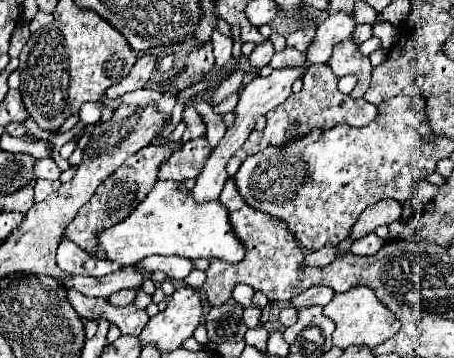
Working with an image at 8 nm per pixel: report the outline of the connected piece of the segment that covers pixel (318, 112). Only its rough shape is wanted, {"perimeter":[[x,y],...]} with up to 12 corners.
{"perimeter":[[328,64],[304,74],[304,88],[266,114],[228,160],[234,176],[244,158],[310,130],[362,128],[378,114],[364,98],[338,90]]}

